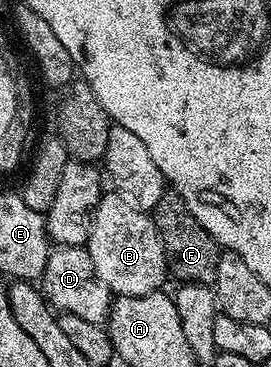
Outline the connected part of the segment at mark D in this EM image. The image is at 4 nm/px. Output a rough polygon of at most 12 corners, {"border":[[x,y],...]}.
{"border":[[82,245],[50,250],[47,304],[103,325],[112,291]]}

